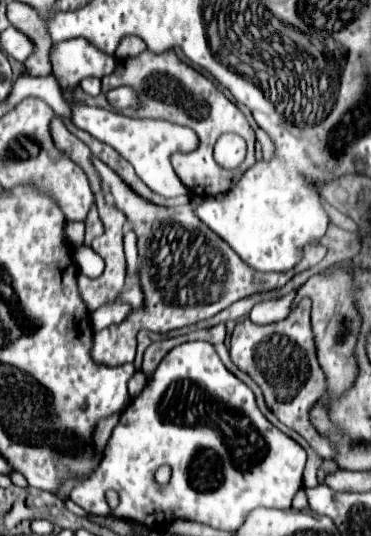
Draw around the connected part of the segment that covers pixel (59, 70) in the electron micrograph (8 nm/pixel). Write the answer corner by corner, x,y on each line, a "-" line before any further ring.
82,38
60,42
50,50
52,72
62,90
74,88
86,76
106,76
116,68
116,58
98,52
94,44

